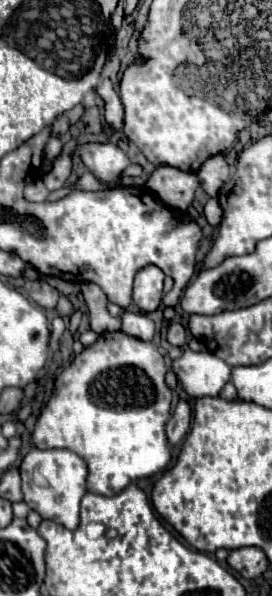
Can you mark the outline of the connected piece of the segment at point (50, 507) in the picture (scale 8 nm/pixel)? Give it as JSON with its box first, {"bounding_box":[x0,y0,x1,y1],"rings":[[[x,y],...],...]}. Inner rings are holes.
{"bounding_box":[21,448,87,528],"rings":[[[33,448],[21,462],[23,494],[25,504],[39,512],[41,518],[53,520],[65,528],[77,528],[79,524],[79,502],[85,494],[87,464],[75,452],[69,450],[39,450]]]}

